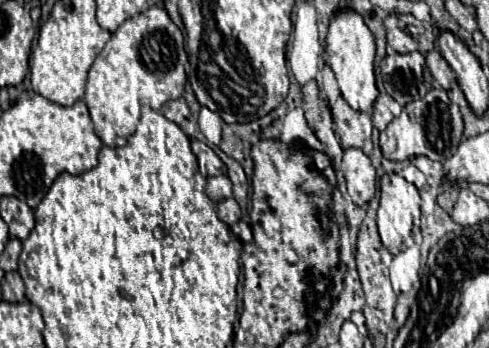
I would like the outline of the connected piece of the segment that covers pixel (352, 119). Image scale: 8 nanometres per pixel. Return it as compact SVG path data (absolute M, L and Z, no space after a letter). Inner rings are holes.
M343 98L331 106L331 112L335 134L341 138L343 150L363 148L365 140L371 140L371 114L355 112Z

